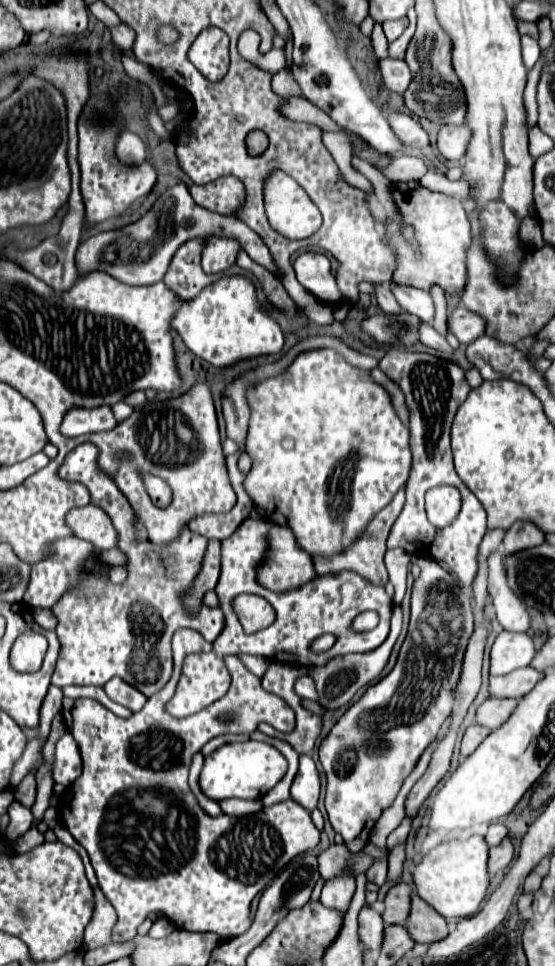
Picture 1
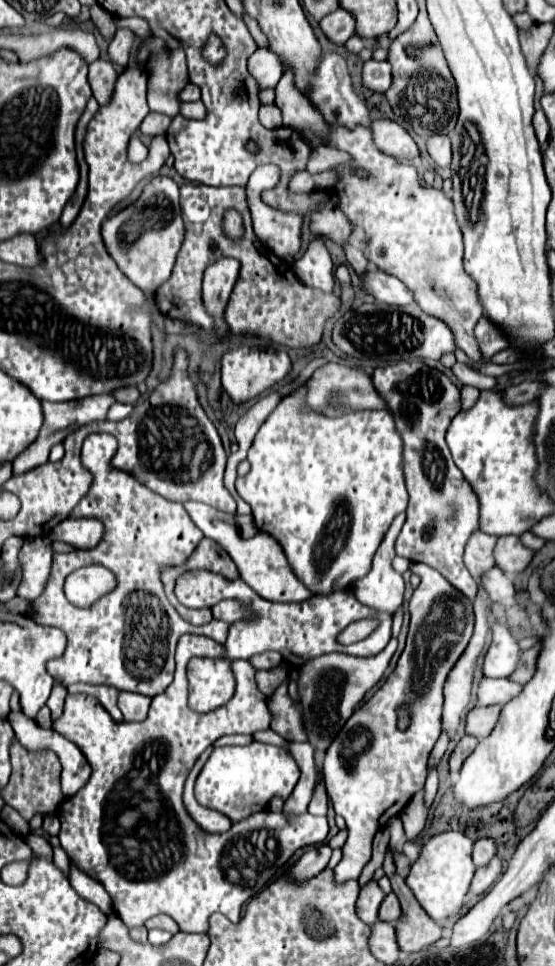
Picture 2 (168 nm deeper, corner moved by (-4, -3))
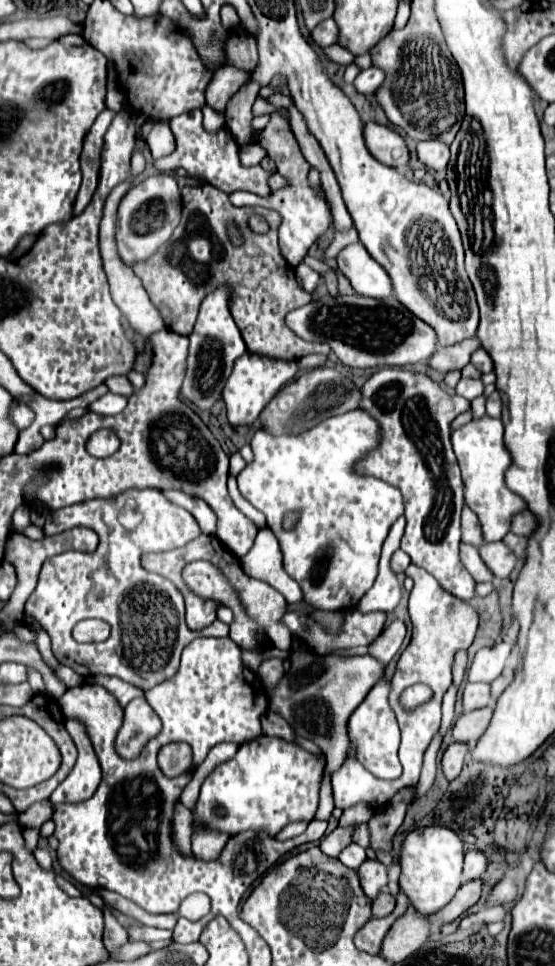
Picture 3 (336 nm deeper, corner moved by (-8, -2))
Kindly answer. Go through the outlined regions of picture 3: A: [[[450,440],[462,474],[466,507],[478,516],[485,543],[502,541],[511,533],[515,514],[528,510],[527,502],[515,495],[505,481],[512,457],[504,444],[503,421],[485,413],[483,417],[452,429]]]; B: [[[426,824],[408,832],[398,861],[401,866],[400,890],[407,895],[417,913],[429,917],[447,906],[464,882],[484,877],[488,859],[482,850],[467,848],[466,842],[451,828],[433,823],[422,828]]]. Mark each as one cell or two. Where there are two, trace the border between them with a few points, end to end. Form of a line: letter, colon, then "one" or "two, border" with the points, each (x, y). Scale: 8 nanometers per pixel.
A: one
B: two, border (467, 848), (463, 857), (462, 879), (464, 881)

